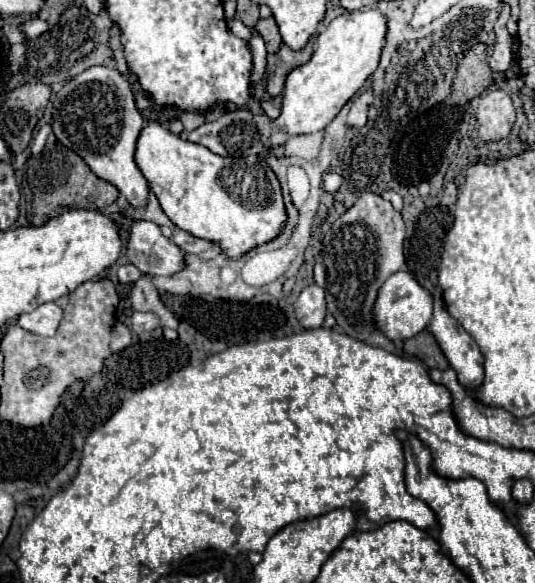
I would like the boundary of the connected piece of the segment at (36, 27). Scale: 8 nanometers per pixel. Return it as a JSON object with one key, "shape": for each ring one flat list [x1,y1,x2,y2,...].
{"shape":[[30,18,30,20,26,20,26,22,20,24,20,32,24,36,28,36,28,38,38,38,46,30,48,30,48,24,44,20,40,20,40,18]]}

